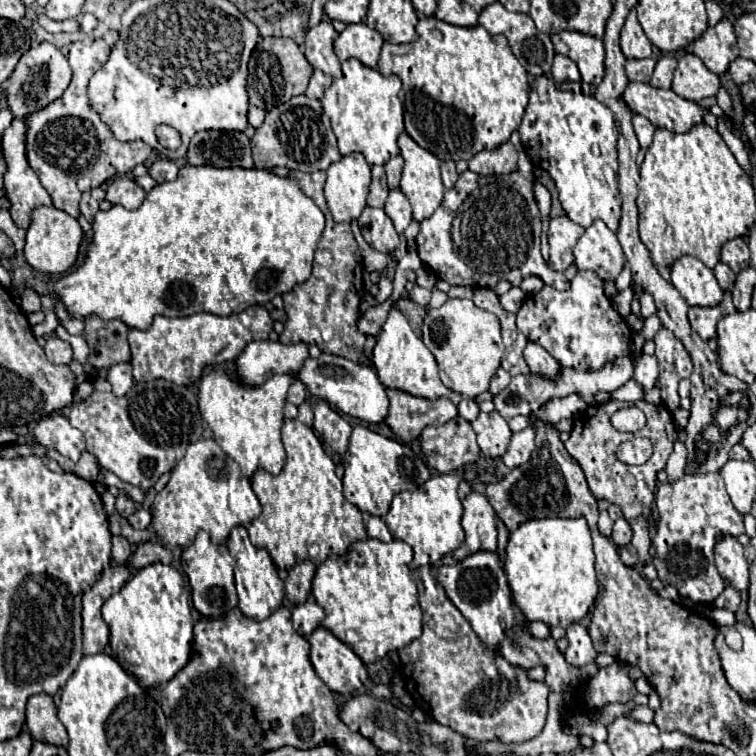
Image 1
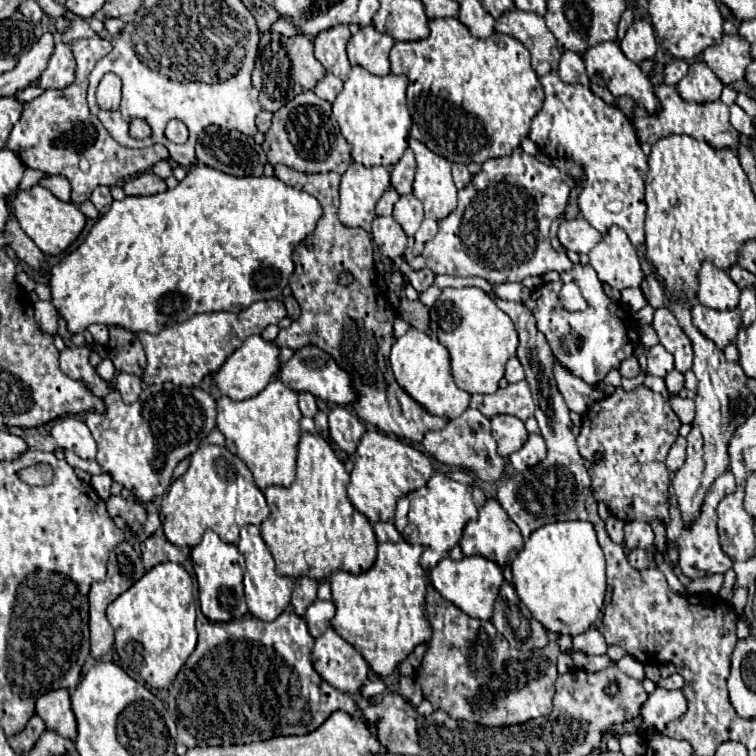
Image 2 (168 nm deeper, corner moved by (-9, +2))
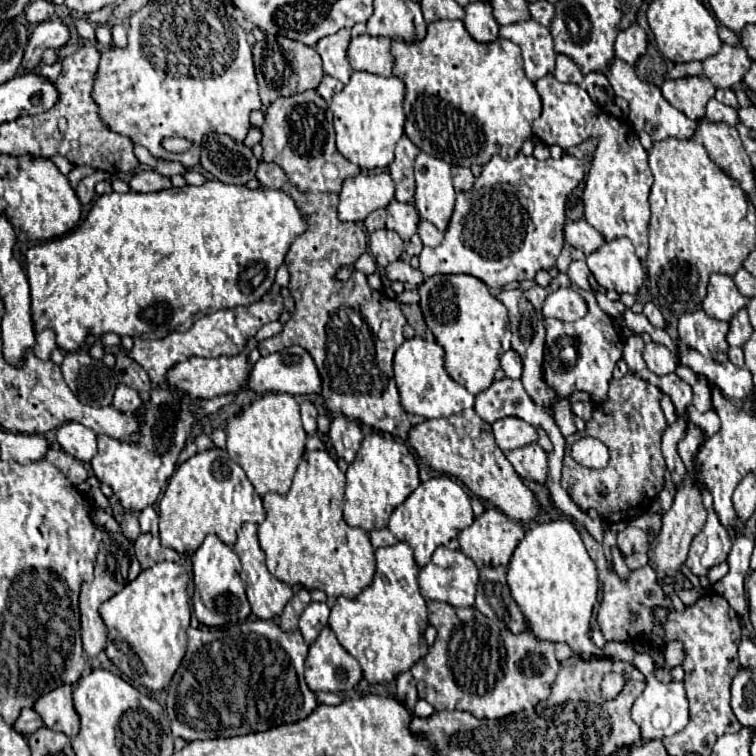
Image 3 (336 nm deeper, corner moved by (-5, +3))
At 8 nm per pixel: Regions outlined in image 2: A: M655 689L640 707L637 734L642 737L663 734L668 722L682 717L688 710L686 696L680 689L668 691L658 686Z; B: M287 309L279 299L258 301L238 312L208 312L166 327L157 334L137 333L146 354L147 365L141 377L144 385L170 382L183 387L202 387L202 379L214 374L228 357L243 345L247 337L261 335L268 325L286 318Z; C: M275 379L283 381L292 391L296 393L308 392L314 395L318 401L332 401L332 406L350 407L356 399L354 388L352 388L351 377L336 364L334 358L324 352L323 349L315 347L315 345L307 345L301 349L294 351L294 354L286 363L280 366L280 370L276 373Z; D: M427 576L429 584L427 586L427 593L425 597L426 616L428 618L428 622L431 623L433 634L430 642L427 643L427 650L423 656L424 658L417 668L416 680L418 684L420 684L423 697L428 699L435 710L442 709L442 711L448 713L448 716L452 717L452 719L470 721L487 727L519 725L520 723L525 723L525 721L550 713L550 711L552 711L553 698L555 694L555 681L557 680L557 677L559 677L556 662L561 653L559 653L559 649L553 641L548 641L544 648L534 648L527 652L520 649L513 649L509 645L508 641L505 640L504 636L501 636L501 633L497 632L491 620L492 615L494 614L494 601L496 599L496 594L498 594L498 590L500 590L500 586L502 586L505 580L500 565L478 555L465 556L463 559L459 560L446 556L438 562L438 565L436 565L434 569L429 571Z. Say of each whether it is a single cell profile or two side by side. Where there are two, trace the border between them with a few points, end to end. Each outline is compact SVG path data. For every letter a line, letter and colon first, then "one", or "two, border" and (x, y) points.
A: one
B: one
C: one
D: two, border (429, 584), (444, 598), (450, 600), (472, 617), (490, 620)

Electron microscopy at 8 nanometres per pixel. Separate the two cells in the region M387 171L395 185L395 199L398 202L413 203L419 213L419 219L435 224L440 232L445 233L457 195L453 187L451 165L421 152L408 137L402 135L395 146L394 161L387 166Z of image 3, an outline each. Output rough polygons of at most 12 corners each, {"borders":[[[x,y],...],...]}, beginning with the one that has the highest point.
{"borders":[[[402,135],[387,171],[398,202],[414,202],[420,148]],[[419,152],[415,208],[445,233],[457,193],[451,165]]]}

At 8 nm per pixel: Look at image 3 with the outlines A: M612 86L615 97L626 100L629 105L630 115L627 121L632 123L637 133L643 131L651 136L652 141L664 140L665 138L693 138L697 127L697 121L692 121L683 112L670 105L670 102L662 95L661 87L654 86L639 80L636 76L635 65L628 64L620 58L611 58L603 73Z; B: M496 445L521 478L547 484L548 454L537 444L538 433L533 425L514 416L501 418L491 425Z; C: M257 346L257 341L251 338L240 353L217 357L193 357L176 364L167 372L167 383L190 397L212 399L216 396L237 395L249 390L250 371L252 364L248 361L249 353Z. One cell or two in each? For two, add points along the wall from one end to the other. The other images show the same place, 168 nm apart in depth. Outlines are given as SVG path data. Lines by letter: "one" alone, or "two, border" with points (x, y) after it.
A: one
B: two, border (536, 442), (531, 441), (510, 449), (505, 453)
C: one

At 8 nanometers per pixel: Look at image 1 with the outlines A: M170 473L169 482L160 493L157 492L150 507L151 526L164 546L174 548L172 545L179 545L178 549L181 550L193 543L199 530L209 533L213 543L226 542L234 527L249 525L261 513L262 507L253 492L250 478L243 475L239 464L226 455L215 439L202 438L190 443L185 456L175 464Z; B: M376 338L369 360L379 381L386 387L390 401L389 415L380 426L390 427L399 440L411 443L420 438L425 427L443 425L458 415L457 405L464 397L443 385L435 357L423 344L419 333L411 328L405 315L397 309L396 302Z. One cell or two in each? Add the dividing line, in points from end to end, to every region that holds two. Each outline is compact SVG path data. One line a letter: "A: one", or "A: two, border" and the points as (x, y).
A: one
B: two, border (386, 388), (404, 390), (424, 398), (446, 396), (456, 405)

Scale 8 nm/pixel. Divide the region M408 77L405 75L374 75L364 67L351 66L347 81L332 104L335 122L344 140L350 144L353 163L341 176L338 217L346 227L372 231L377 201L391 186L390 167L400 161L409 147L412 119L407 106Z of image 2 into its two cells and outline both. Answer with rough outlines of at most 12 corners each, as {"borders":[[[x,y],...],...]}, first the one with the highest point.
{"borders":[[[351,66],[332,104],[353,162],[409,147],[408,77]],[[353,162],[341,176],[338,217],[372,231],[390,168]]]}

